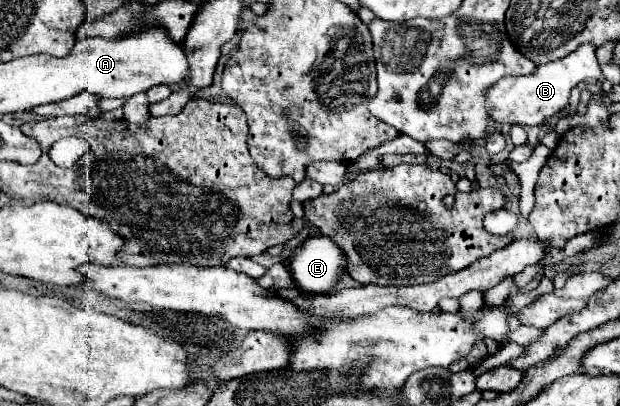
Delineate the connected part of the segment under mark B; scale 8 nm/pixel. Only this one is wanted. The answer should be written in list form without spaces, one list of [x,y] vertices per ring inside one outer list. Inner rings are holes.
[[[581,44],[577,50],[567,54],[561,60],[547,62],[537,66],[537,70],[529,76],[521,78],[501,78],[495,86],[485,90],[485,106],[491,116],[491,120],[501,124],[521,124],[521,126],[537,126],[551,116],[555,116],[559,110],[567,106],[571,88],[579,82],[599,82],[599,62],[595,56],[595,46]]]

